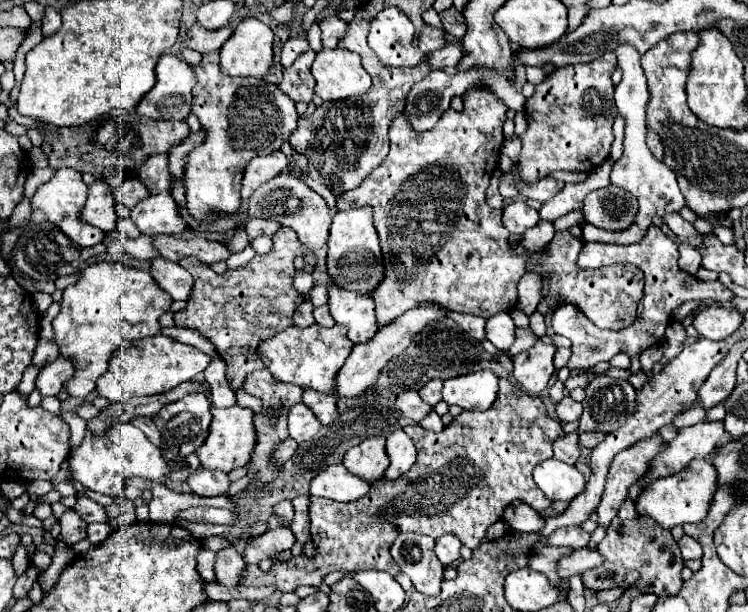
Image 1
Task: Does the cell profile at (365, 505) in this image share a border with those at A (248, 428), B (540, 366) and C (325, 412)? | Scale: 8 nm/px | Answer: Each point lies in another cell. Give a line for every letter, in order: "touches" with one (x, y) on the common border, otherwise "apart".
A: apart
B: touches (521, 388)
C: apart

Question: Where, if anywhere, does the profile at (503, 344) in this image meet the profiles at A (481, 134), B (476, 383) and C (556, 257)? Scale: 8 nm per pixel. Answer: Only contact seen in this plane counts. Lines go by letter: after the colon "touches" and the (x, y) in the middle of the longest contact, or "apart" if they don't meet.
A: touches (496, 313)
B: apart
C: apart

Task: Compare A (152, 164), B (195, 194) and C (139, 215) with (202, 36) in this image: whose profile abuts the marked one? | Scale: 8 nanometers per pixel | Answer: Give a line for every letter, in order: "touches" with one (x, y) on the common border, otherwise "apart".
A: apart
B: touches (210, 51)
C: apart

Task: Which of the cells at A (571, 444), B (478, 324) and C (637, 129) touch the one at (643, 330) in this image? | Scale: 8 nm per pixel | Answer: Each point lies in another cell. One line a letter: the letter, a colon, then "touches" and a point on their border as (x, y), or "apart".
A: apart
B: apart
C: touches (621, 244)

